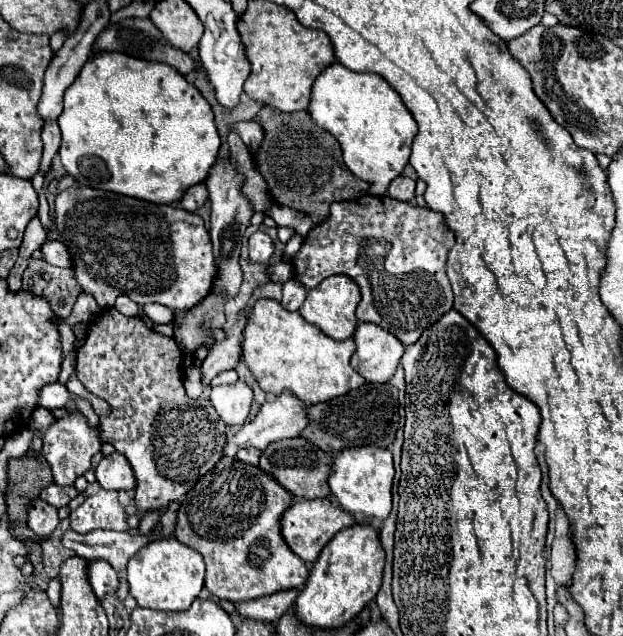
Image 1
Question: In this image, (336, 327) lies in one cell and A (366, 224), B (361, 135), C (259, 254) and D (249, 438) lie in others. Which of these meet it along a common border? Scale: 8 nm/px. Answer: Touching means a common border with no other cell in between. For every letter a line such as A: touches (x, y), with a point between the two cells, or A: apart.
A: touches (352, 280)
B: apart
C: apart
D: apart

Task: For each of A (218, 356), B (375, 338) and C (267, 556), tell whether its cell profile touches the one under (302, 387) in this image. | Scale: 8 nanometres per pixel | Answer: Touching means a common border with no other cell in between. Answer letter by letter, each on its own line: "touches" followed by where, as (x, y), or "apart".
A: touches (243, 334)
B: touches (350, 359)
C: apart

